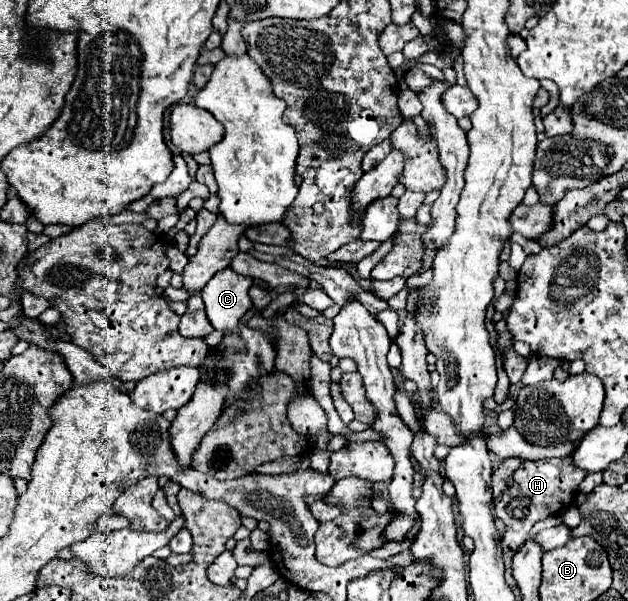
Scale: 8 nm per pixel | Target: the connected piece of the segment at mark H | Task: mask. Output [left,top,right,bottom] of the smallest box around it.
[494,457,586,581]

